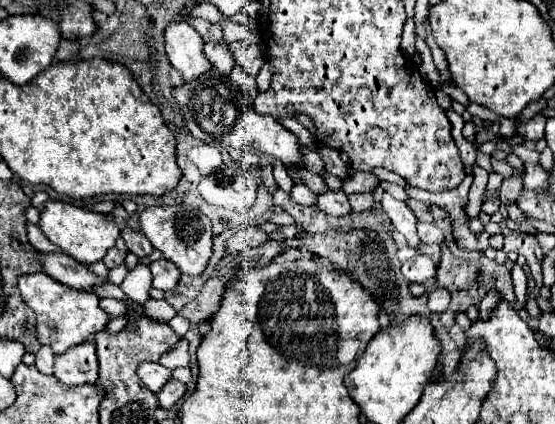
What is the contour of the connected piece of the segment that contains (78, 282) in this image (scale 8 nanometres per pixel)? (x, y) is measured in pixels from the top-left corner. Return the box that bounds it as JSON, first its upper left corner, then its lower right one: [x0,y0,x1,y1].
[41,252,109,292]

